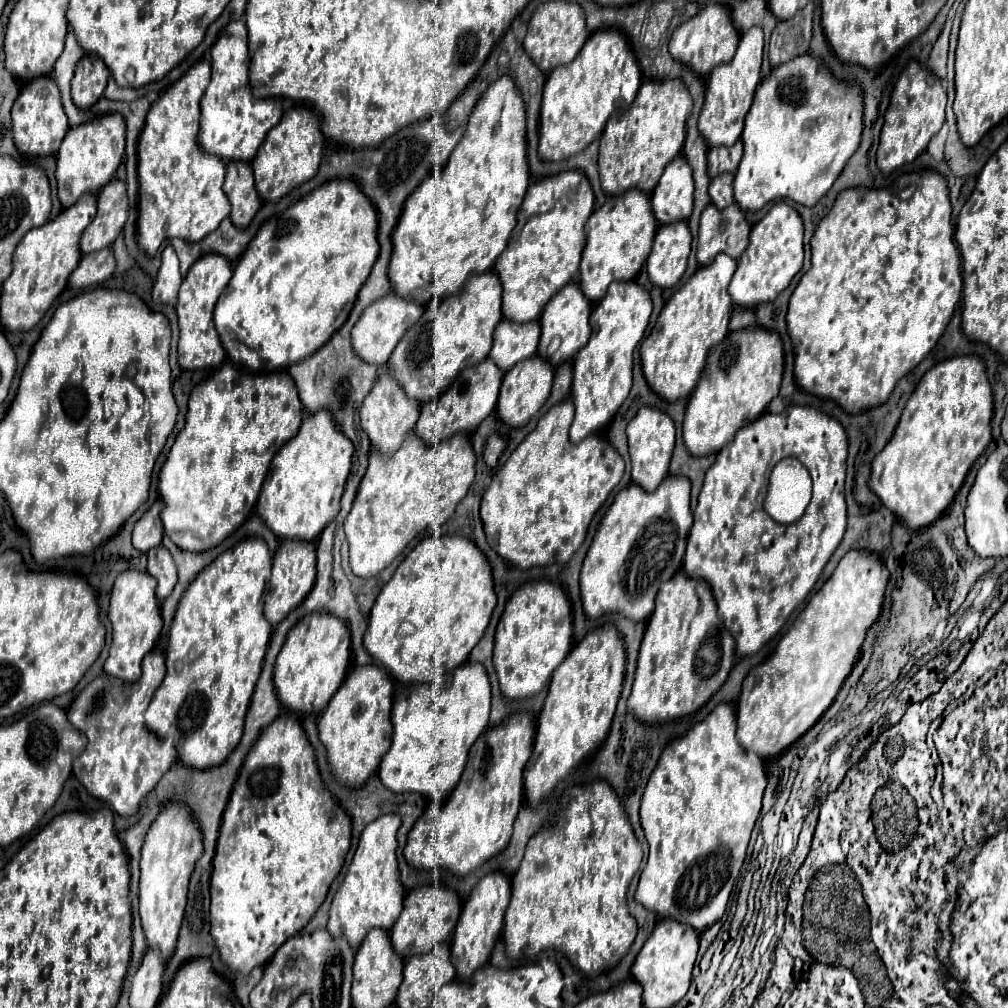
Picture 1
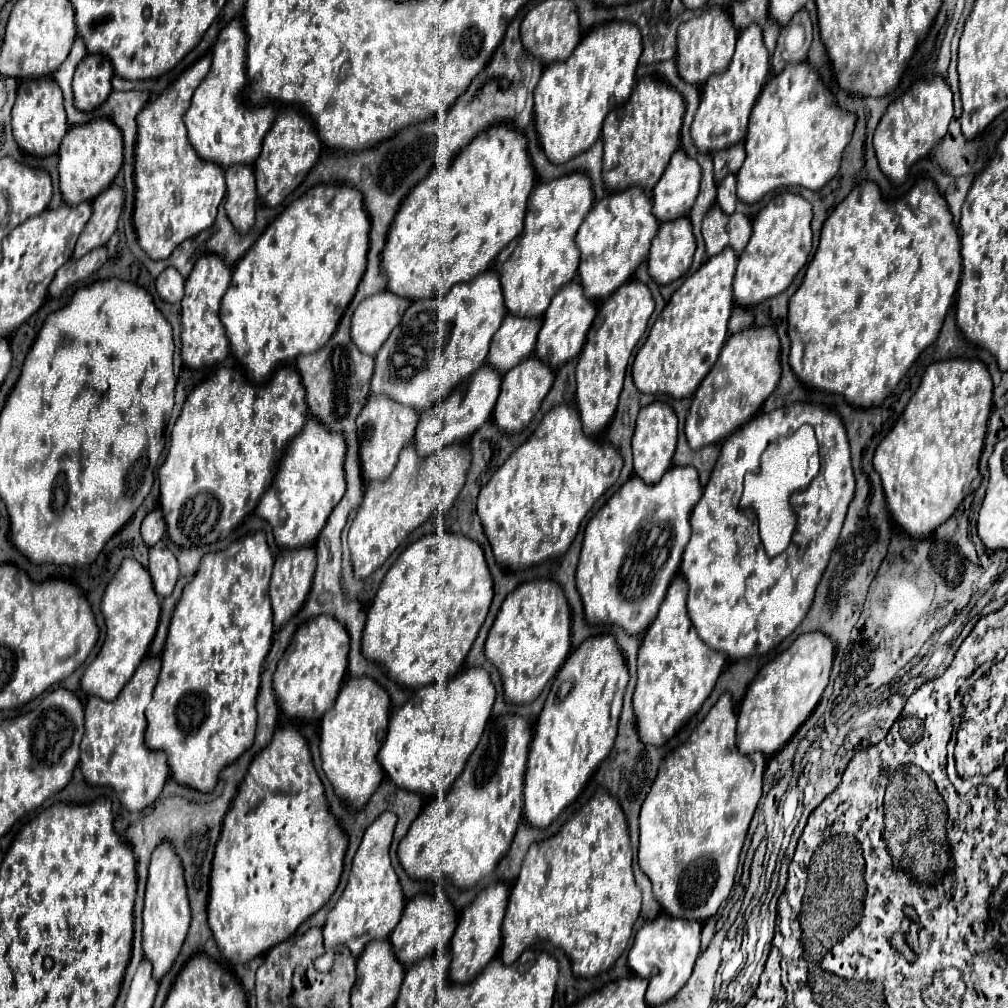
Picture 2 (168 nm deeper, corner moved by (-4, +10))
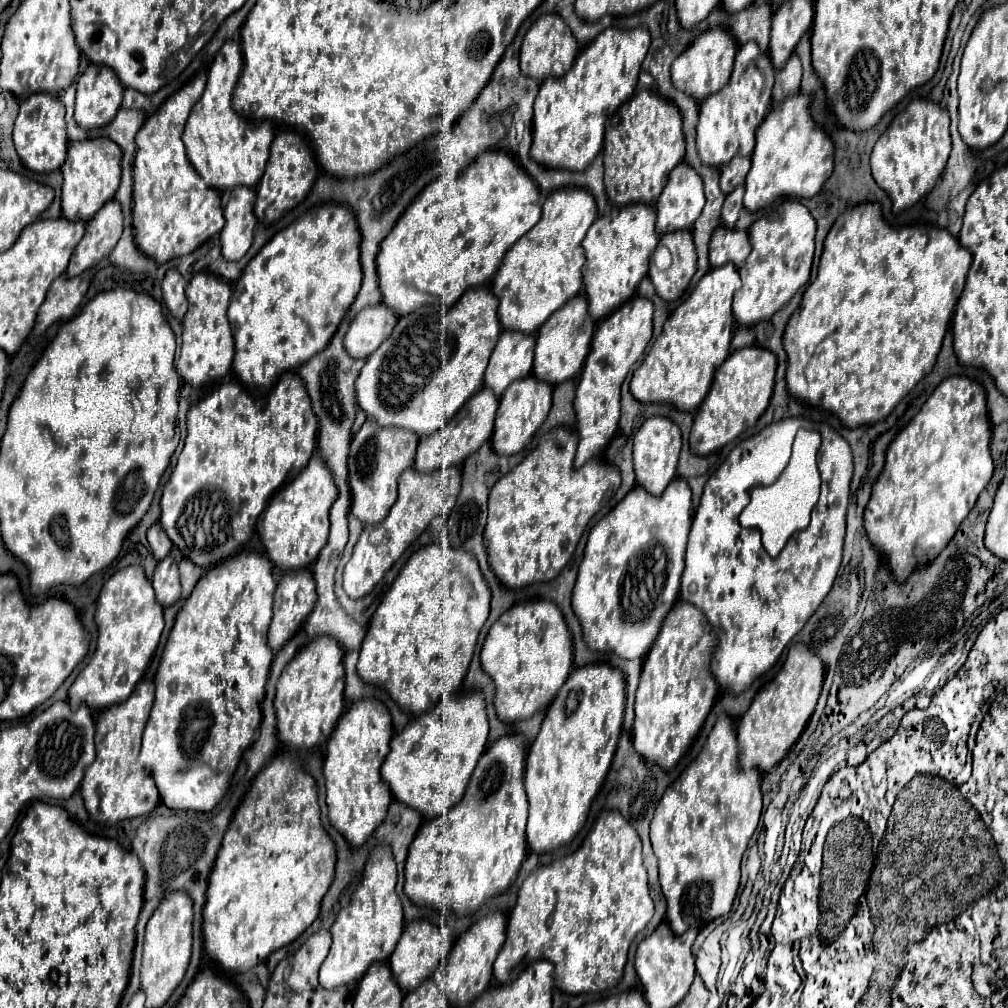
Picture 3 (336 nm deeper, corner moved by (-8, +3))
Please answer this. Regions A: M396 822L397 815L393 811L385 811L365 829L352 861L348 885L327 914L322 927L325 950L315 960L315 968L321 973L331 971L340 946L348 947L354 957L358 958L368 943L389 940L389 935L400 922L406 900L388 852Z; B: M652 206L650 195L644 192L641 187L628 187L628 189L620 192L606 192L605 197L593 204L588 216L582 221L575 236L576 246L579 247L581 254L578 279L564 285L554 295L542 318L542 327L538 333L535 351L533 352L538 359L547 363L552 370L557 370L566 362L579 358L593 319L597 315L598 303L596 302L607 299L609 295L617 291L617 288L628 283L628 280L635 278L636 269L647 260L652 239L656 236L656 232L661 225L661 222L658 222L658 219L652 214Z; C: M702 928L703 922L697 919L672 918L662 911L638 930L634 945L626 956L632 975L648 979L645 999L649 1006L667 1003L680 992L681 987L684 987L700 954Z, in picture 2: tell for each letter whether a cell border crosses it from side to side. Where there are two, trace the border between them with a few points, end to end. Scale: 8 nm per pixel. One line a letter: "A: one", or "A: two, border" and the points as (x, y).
A: one
B: two, border (578, 279), (583, 292), (590, 299), (596, 301)
C: one

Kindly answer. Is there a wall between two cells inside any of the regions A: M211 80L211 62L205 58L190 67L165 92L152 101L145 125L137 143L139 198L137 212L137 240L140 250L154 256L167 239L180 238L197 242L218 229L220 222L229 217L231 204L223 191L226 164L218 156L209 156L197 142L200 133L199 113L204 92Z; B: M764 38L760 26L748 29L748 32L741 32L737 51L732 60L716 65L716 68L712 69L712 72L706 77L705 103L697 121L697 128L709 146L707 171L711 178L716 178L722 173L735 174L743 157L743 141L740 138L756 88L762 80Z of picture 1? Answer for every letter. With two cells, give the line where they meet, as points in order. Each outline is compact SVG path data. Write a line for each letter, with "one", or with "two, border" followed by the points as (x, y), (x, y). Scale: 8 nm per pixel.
A: one
B: two, border (739, 139), (730, 146), (718, 145), (709, 148)

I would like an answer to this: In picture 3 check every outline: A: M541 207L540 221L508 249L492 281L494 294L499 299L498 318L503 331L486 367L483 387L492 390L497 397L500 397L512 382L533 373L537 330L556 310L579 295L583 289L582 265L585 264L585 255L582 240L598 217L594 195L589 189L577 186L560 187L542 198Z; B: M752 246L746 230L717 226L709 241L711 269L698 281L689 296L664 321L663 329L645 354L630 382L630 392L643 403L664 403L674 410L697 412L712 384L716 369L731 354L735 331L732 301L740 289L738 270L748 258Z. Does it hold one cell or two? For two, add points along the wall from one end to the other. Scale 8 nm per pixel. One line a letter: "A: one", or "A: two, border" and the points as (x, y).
A: two, border (503, 330), (512, 329), (523, 333), (535, 334)
B: two, border (711, 268), (730, 261), (738, 269)

